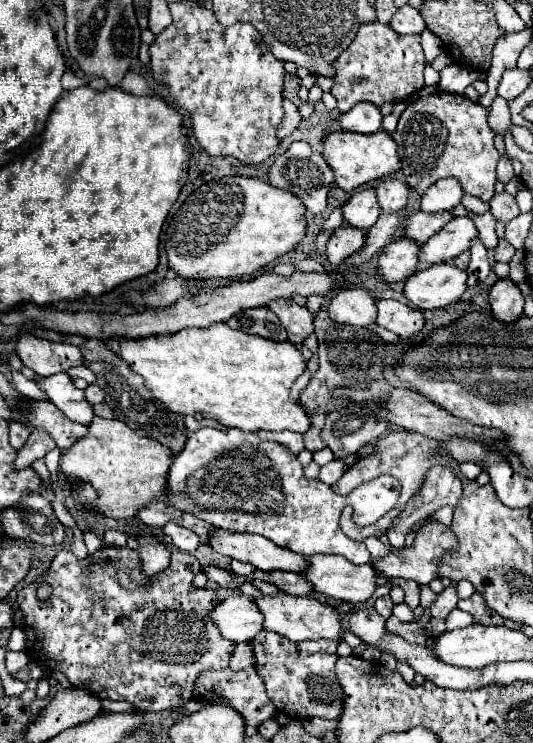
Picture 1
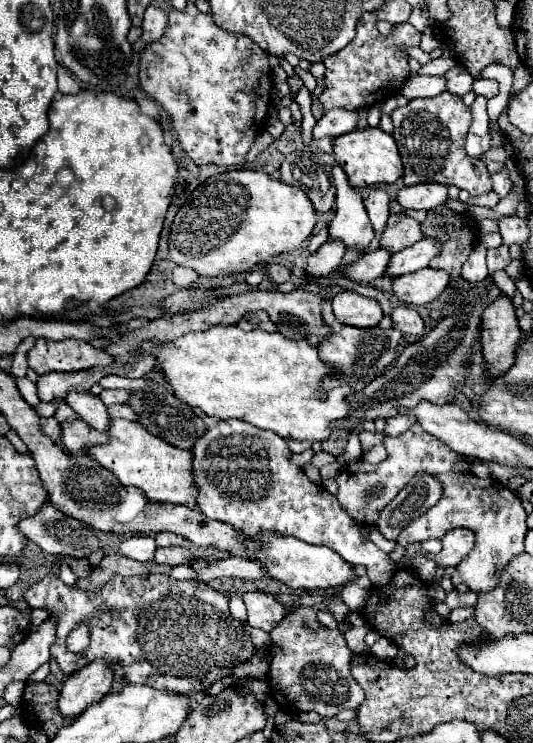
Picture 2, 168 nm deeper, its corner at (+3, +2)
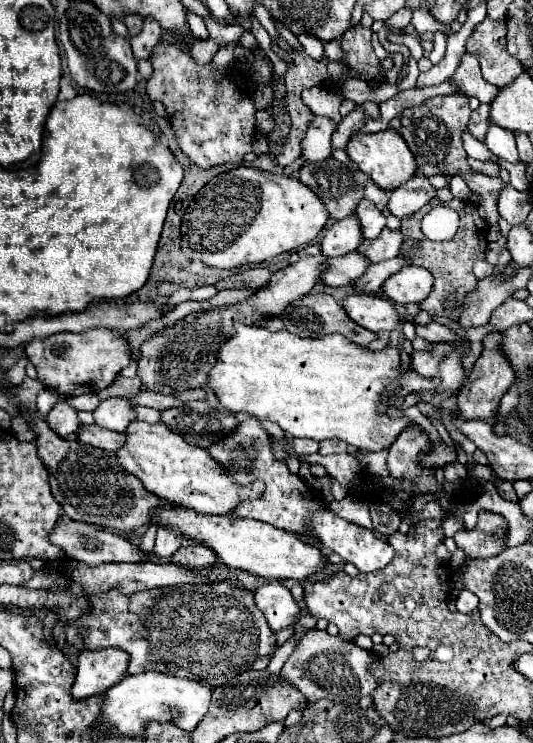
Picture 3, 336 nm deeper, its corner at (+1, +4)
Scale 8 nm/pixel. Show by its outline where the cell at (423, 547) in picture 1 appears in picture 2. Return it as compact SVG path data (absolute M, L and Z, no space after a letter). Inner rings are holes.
M452 529L442 537L444 549L440 553L428 553L426 557L436 563L436 567L456 567L474 545L474 533L468 529Z

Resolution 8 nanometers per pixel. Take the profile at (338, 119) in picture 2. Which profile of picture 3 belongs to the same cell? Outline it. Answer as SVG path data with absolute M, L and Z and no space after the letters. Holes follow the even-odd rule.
M312 115L312 121L306 129L306 137L302 139L302 159L306 163L324 161L330 157L330 135L334 133L336 125L328 117Z

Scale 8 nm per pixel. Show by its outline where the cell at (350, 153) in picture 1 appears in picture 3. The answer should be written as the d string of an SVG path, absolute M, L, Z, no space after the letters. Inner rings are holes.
M394 129L380 131L380 133L356 133L348 141L346 153L360 167L360 171L364 171L378 187L382 187L386 191L398 189L402 183L406 183L410 177L414 177L414 173L418 169L412 151L408 149L402 135L396 133Z

